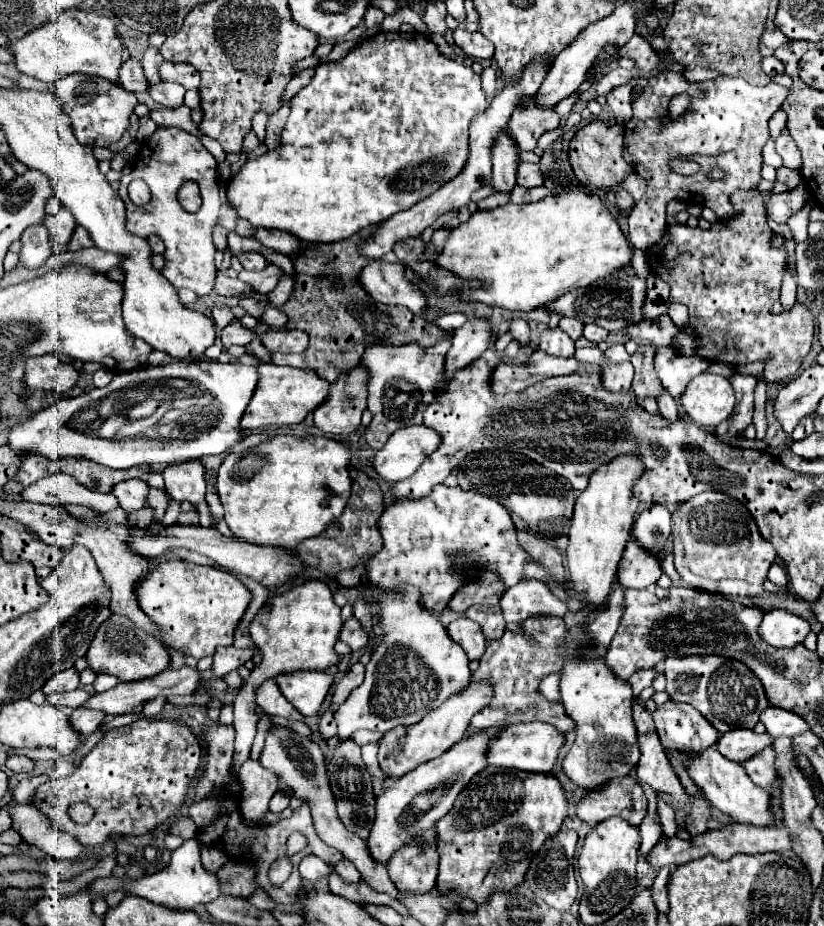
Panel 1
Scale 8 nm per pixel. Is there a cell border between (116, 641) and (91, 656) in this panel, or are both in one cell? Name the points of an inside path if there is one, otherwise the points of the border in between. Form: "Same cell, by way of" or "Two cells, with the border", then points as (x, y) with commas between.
Same cell, by way of (103, 650)

